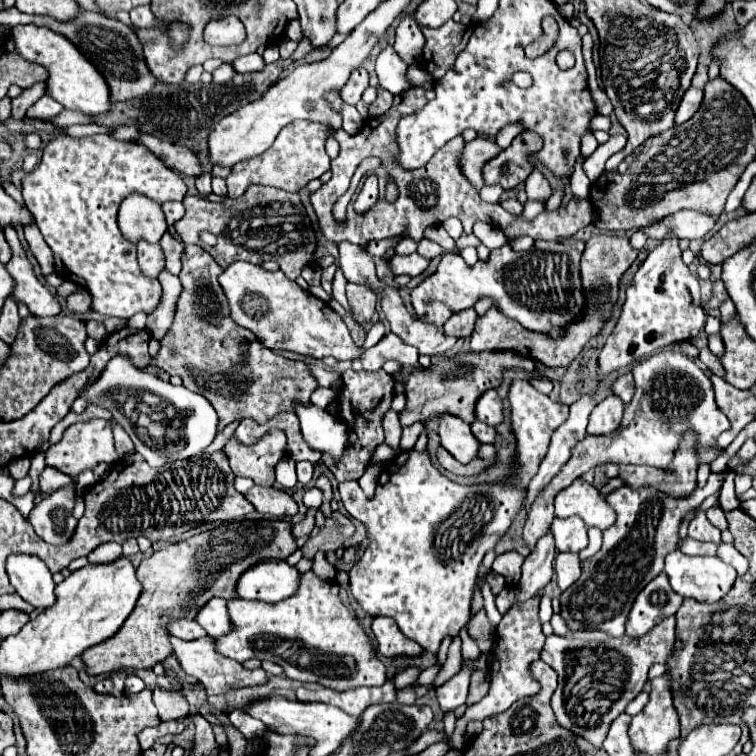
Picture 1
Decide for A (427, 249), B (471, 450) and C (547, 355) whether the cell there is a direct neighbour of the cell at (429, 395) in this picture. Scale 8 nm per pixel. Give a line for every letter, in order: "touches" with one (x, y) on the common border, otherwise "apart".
A: apart
B: touches (457, 417)
C: touches (506, 350)

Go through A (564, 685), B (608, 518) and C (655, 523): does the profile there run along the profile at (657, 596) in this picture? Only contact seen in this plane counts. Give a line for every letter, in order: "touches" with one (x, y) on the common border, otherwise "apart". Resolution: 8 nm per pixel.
A: touches (650, 629)
B: apart
C: touches (635, 598)

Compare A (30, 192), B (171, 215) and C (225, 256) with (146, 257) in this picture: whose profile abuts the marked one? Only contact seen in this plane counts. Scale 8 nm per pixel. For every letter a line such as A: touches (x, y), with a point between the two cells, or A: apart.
A: touches (140, 267)
B: apart
C: apart

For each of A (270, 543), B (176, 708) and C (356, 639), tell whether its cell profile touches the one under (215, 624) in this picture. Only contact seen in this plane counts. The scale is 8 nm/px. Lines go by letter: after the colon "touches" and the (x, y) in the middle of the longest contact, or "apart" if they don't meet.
A: touches (208, 601)
B: apart
C: touches (230, 620)

